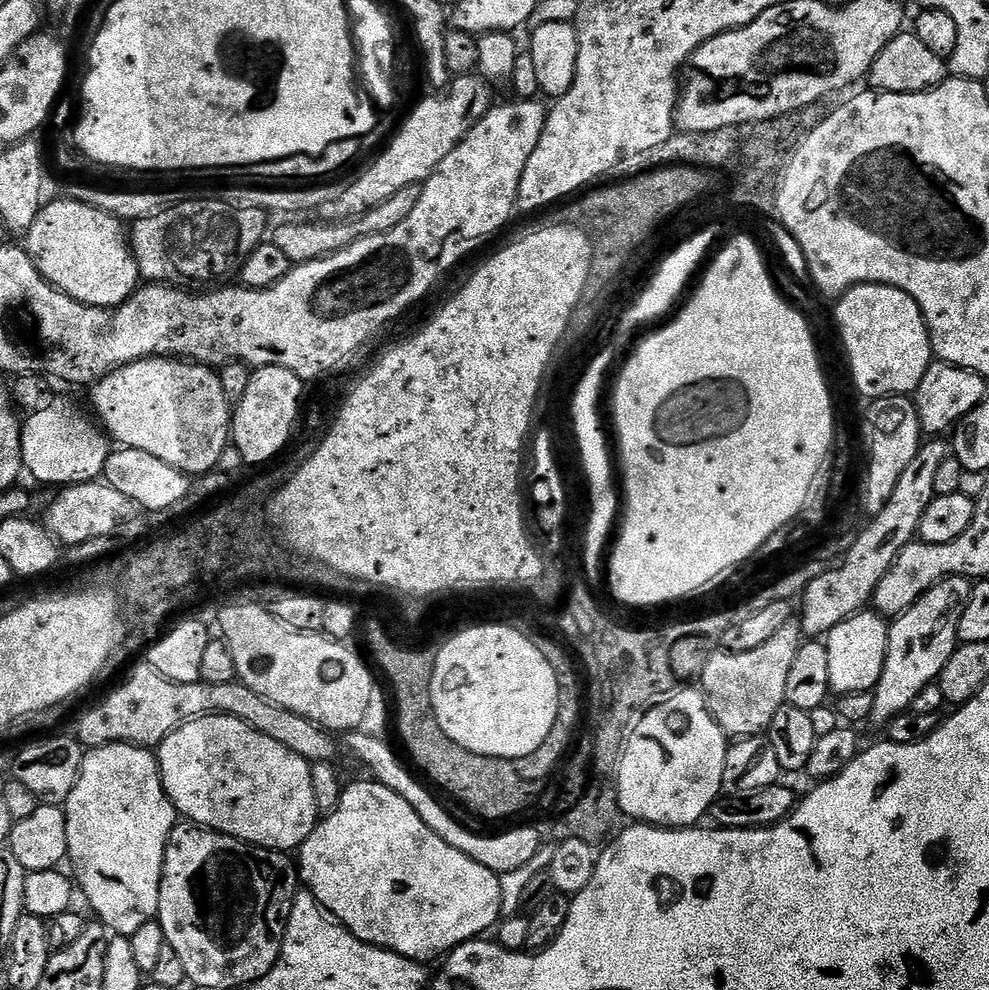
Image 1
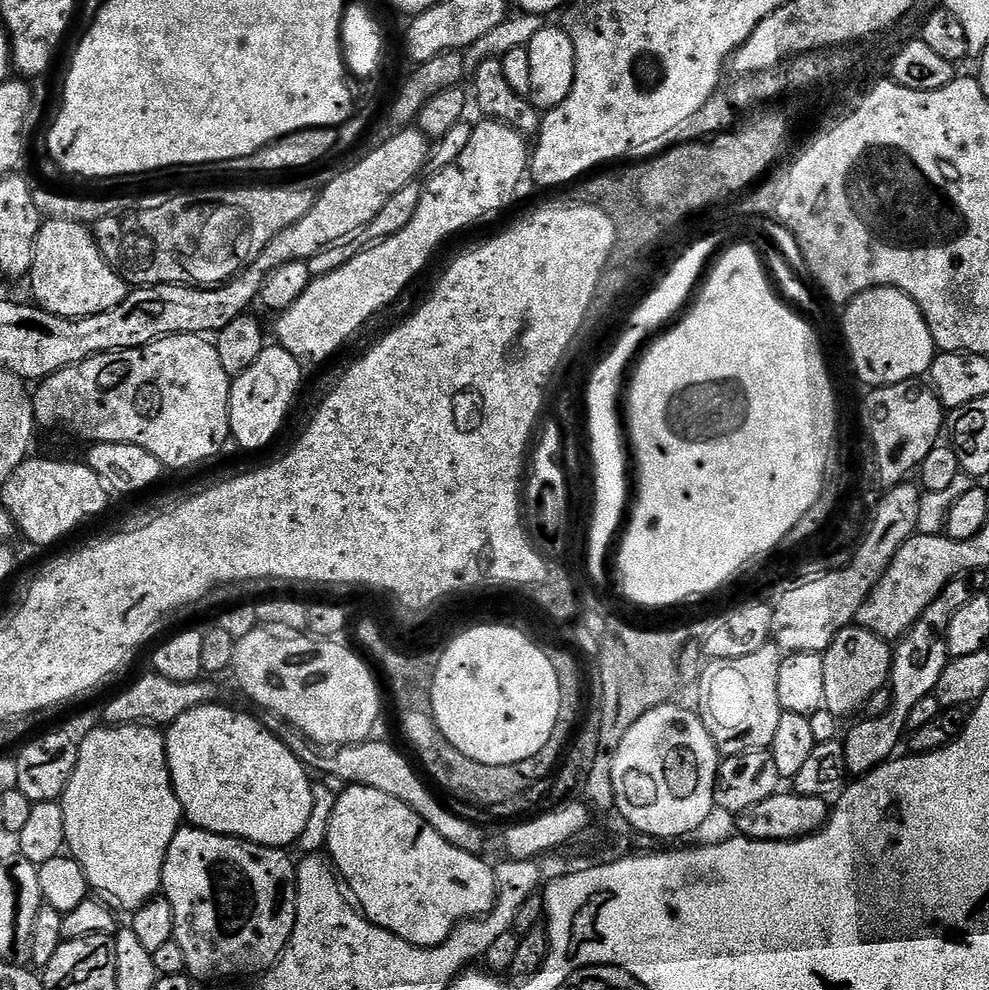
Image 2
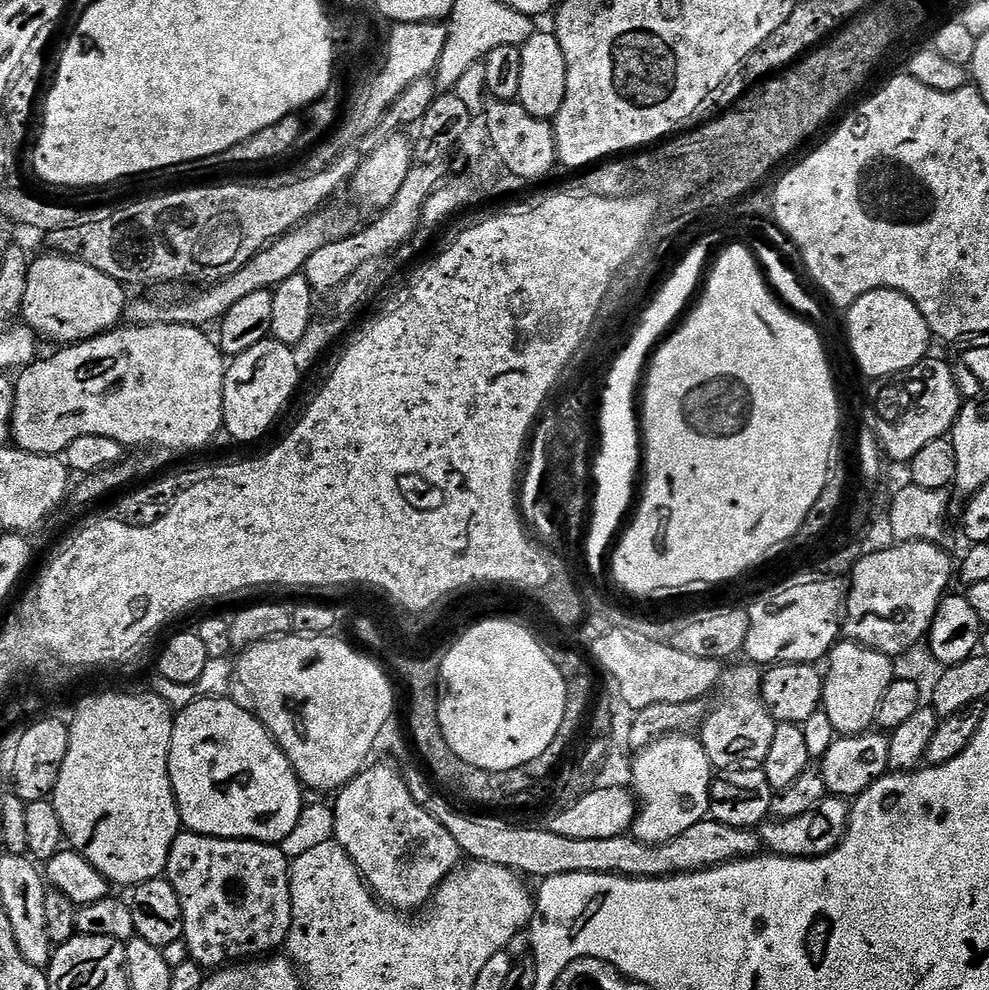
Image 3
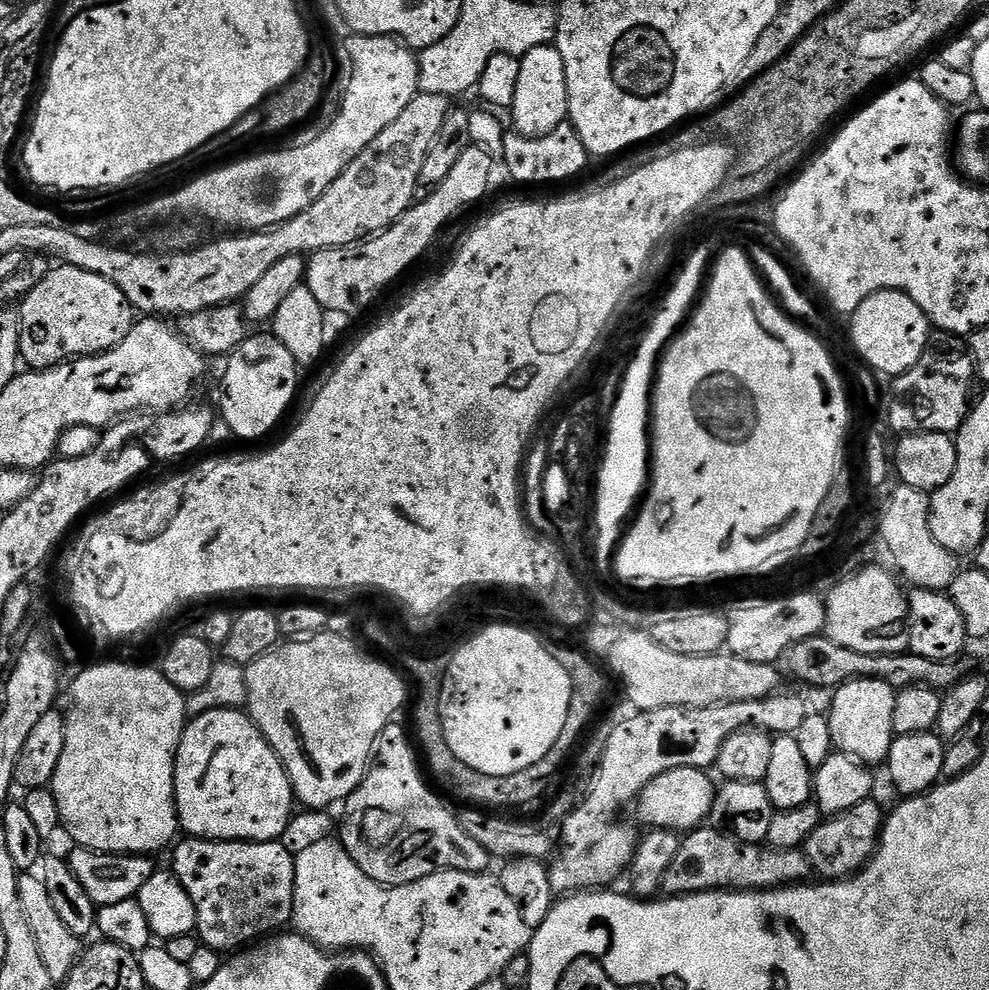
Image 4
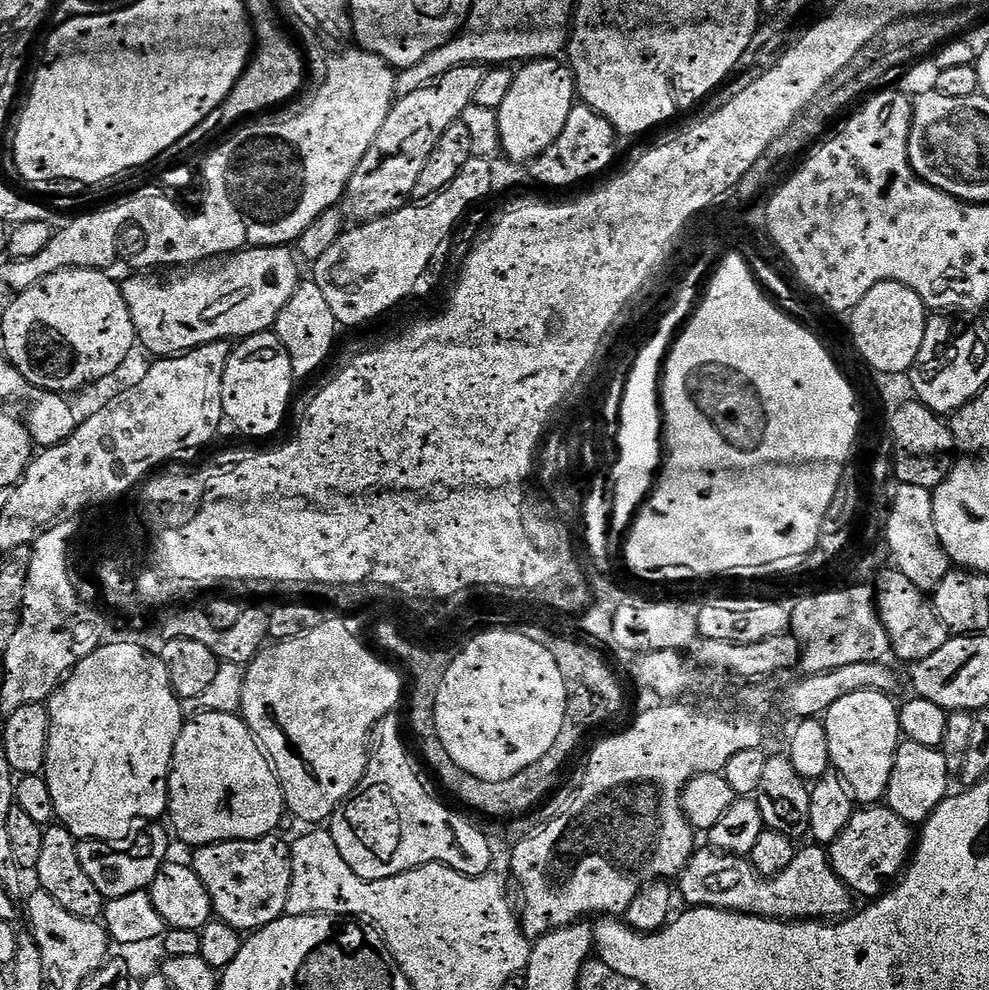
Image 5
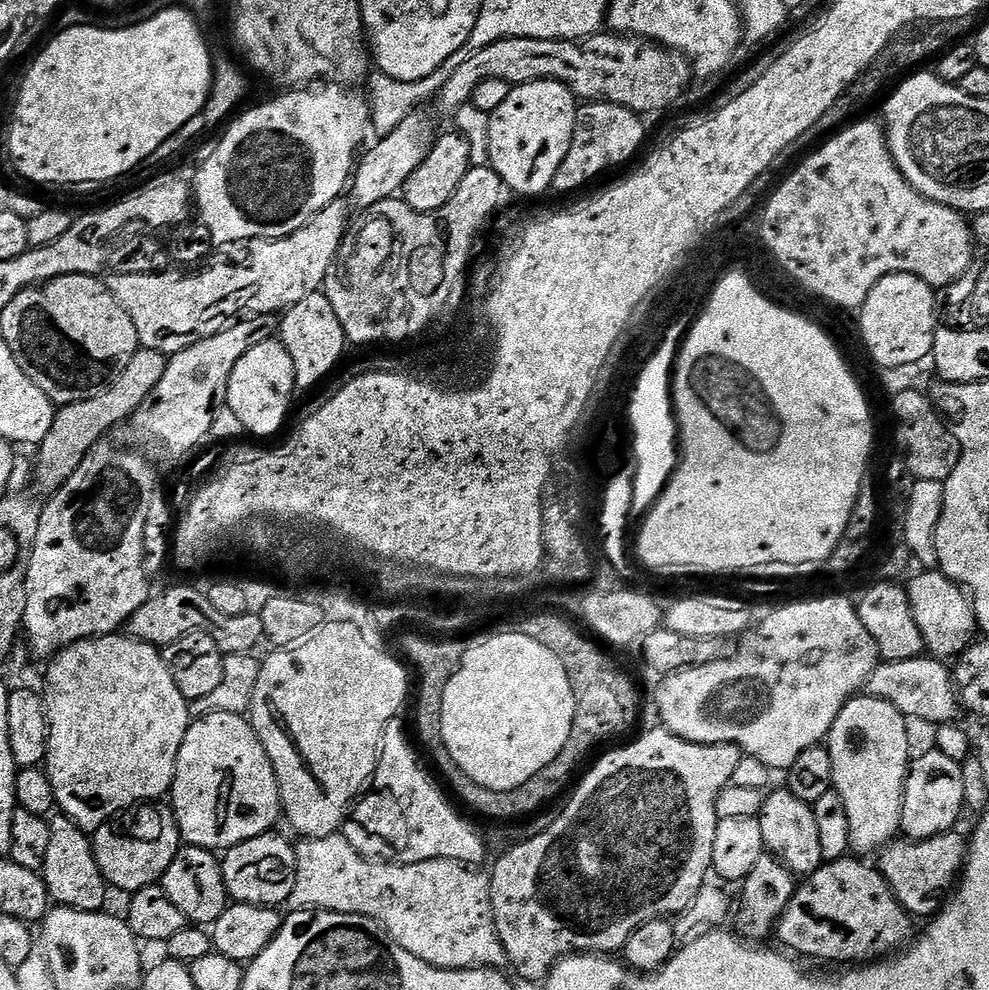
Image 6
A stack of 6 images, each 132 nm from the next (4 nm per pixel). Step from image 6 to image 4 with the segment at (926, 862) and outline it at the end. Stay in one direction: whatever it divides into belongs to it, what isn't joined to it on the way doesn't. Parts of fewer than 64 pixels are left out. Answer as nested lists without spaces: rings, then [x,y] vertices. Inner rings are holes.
[[[872,798],[863,800],[841,816],[821,819],[818,830],[806,838],[802,851],[817,877],[831,882],[855,876],[872,859],[880,844],[880,830],[886,819],[885,809],[880,809],[874,801]]]

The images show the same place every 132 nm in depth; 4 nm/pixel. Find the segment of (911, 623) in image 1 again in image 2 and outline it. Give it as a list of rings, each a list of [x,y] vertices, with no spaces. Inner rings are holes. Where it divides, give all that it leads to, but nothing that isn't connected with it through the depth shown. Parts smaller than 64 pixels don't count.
[[[956,582],[947,584],[938,594],[938,598],[934,598],[934,602],[926,606],[918,622],[914,622],[914,626],[909,632],[905,632],[895,645],[890,677],[892,701],[889,703],[888,712],[872,719],[862,719],[861,724],[856,724],[849,730],[848,737],[843,737],[844,767],[853,777],[864,776],[897,755],[896,747],[899,744],[901,747],[906,736],[910,710],[914,710],[914,706],[917,702],[922,702],[922,698],[935,693],[938,678],[950,659],[944,641],[944,631],[950,626],[950,618],[956,613],[956,609],[966,599],[966,592],[958,585]]]

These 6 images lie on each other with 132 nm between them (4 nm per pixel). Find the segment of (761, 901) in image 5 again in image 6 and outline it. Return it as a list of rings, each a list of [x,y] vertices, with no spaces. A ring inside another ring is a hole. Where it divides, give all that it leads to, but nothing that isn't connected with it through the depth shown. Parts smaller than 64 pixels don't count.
[[[851,855],[840,860],[830,860],[821,864],[814,874],[799,881],[796,892],[790,898],[786,910],[776,923],[775,939],[780,939],[789,953],[797,957],[809,956],[812,960],[852,960],[848,962],[872,962],[889,954],[899,953],[908,947],[913,939],[913,917],[900,905],[898,898],[888,888],[879,869],[863,864],[863,859]]]

